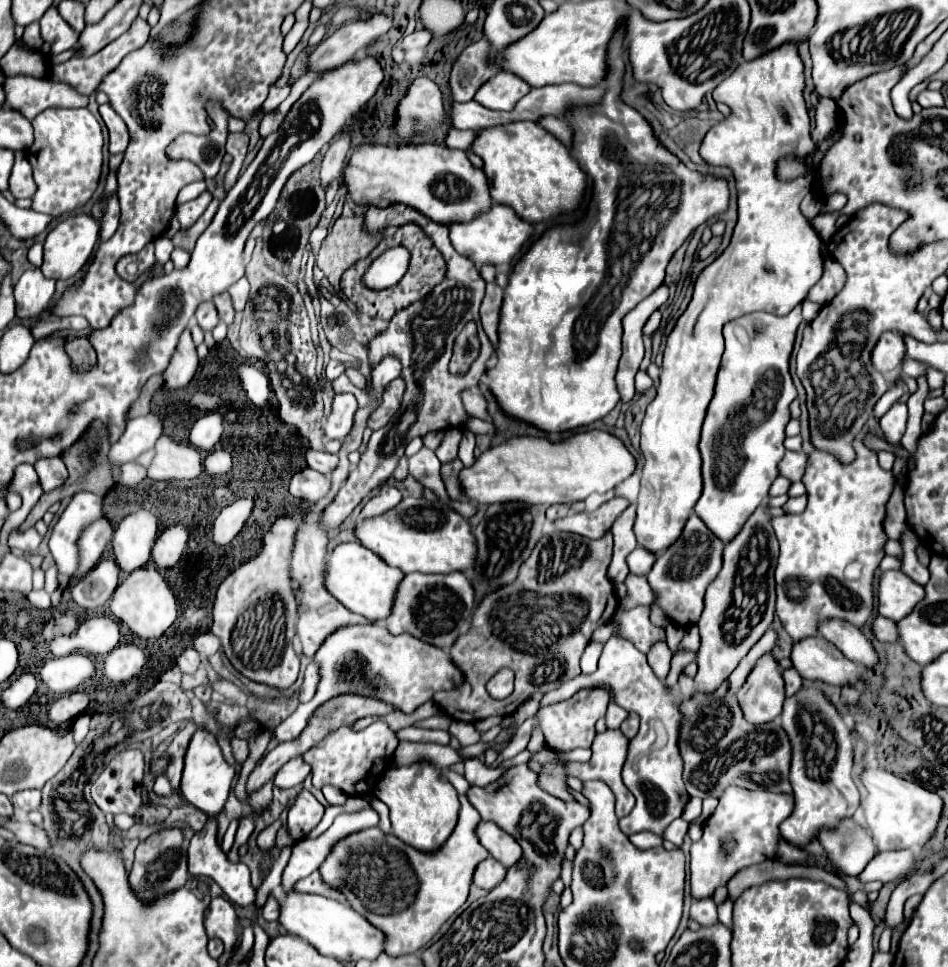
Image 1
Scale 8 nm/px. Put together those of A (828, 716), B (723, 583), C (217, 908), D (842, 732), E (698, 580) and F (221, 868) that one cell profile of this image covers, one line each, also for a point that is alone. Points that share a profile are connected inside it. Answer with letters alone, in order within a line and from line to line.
A D
B
C
E
F

